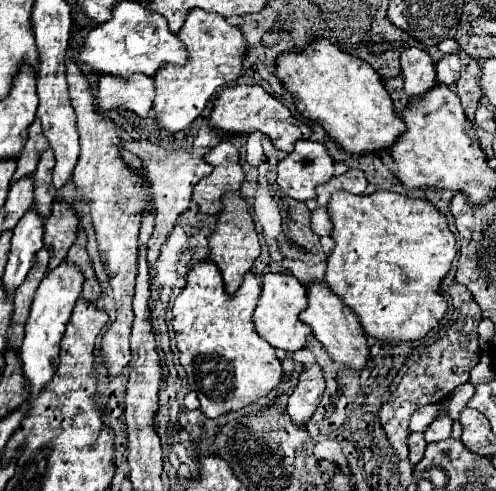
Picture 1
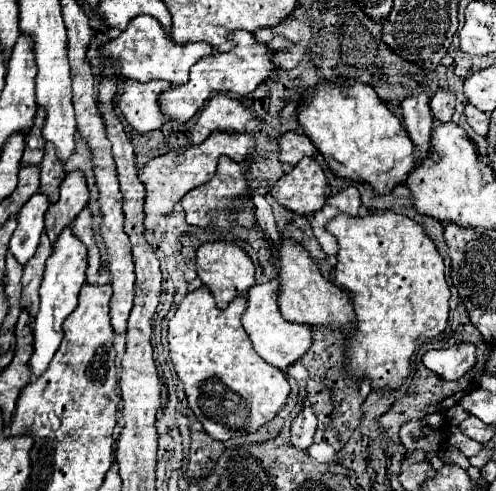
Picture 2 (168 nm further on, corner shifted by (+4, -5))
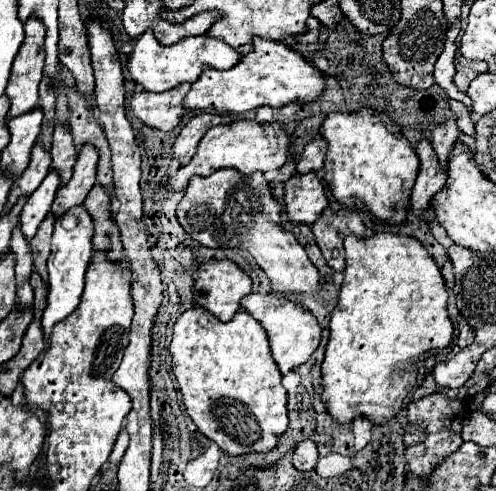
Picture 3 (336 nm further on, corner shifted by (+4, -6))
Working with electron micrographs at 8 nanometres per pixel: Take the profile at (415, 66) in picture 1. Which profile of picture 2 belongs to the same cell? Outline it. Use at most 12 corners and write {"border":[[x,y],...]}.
{"border":[[416,94],[402,102],[404,128],[418,158],[428,158],[434,116],[430,98]]}

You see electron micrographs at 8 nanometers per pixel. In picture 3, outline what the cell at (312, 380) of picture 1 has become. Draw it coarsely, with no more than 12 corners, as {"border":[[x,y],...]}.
{"border":[[302,439],[294,449],[292,463],[300,471],[316,465],[318,449],[312,439]]}

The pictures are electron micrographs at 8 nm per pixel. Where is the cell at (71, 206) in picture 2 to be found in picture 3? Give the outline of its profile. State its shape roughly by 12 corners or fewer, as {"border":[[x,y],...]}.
{"border":[[84,145],[72,179],[52,203],[56,219],[84,203],[94,187],[98,151]]}

